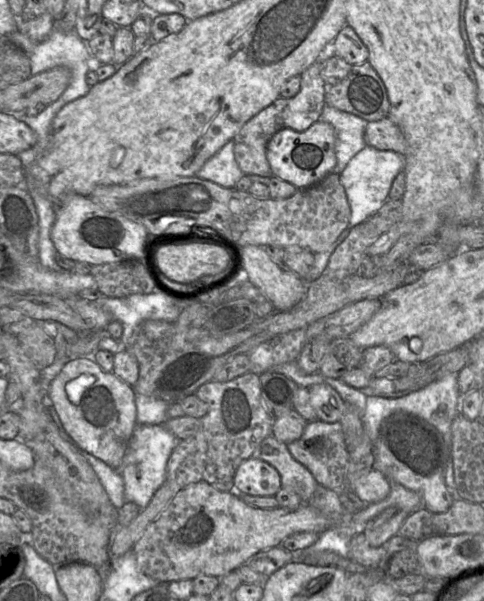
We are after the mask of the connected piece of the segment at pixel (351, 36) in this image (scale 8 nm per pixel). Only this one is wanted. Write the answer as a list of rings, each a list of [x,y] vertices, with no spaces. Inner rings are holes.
[[[349,25],[343,26],[330,45],[329,53],[336,55],[351,66],[368,61],[369,51]]]

